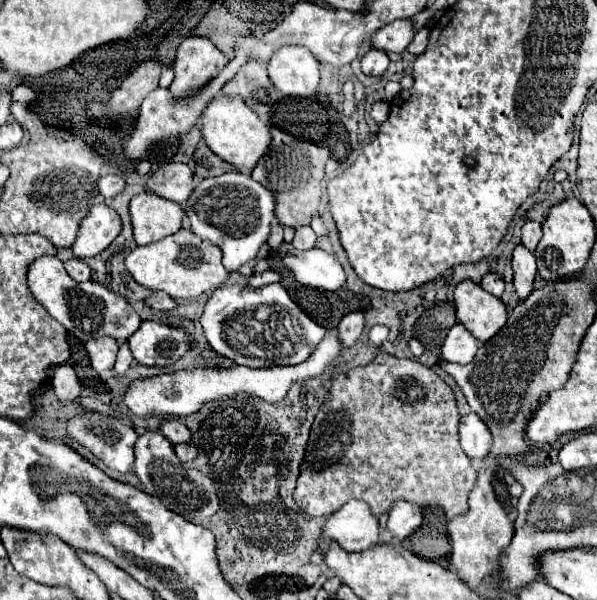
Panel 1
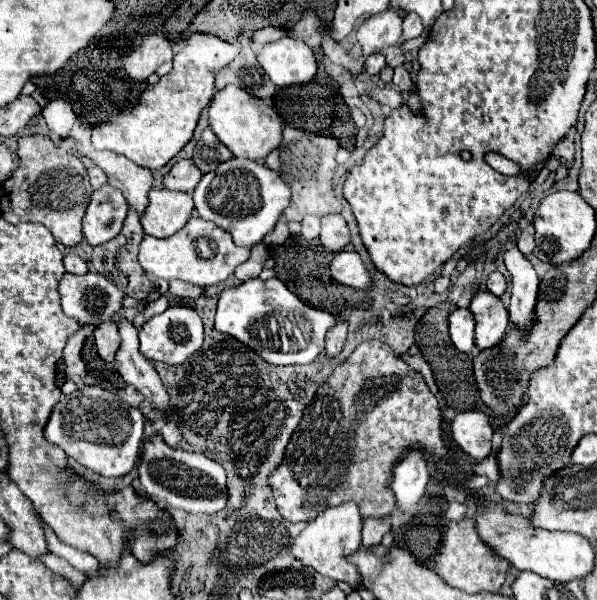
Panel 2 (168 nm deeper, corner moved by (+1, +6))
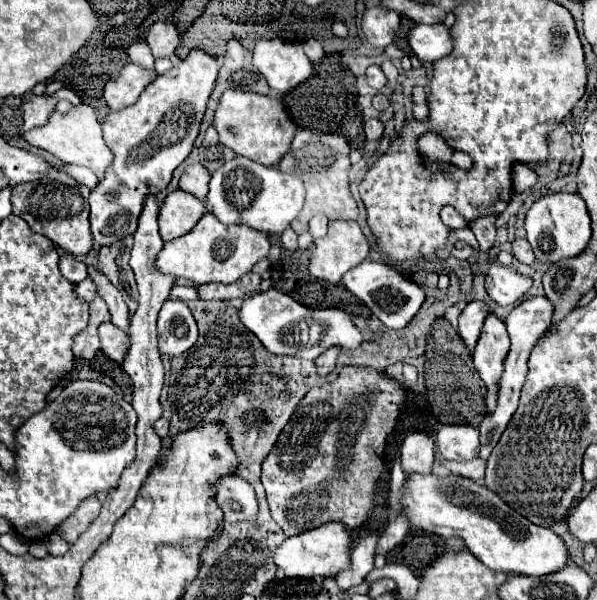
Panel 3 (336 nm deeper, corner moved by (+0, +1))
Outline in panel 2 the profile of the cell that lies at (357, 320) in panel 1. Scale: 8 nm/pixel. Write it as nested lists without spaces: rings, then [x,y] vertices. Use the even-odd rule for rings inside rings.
[[[341,320],[327,332],[327,346],[325,346],[327,356],[337,356],[341,352],[345,338],[347,338],[347,326],[349,324],[345,320]]]

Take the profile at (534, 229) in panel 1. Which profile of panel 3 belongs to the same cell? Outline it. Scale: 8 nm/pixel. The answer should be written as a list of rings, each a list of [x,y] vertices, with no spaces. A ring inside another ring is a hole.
[[[514,239],[512,241],[512,255],[520,261],[520,263],[526,263],[526,265],[532,265],[534,263],[534,253],[528,245],[526,239]]]

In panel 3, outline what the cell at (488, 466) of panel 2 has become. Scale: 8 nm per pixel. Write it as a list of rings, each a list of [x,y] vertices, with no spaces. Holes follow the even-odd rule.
[[[480,457],[470,459],[470,461],[442,461],[442,465],[446,469],[450,469],[452,473],[456,473],[456,475],[464,475],[464,477],[474,479],[474,481],[482,481],[484,479],[486,461],[480,459]]]

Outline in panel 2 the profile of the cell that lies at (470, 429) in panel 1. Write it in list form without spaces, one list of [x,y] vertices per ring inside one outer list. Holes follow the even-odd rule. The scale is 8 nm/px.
[[[481,410],[457,412],[457,416],[451,422],[451,434],[459,448],[473,456],[475,460],[483,460],[491,454],[493,426],[485,412]]]

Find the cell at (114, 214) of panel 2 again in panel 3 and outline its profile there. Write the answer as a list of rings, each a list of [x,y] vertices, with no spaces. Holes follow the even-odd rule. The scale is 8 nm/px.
[[[194,49],[180,65],[152,81],[134,105],[106,115],[102,137],[112,151],[114,161],[88,197],[92,235],[98,245],[112,245],[132,235],[138,227],[144,201],[150,195],[164,191],[174,169],[190,155],[216,75],[218,61],[212,55]]]

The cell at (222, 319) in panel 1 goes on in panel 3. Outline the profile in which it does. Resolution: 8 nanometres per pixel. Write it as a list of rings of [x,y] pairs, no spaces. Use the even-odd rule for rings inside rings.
[[[268,289],[266,293],[258,293],[248,297],[240,309],[240,321],[262,341],[262,345],[270,353],[292,355],[314,361],[324,349],[340,347],[340,349],[358,349],[364,341],[362,333],[352,323],[352,317],[342,309],[308,309],[296,303],[292,297]]]

